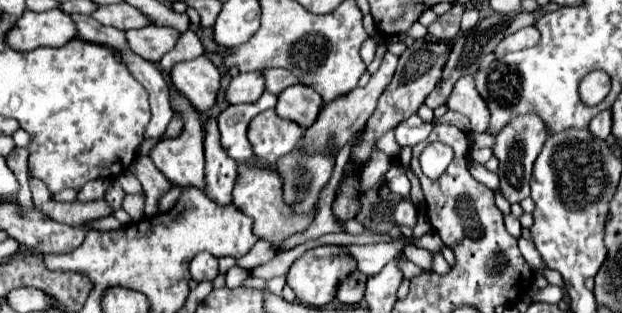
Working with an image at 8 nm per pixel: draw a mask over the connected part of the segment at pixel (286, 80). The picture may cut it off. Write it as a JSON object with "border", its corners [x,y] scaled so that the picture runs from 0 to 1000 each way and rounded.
{"border":[[[424,220],[421,240],[428,252],[428,291],[444,297],[444,304],[450,304],[466,272],[482,272],[486,265],[479,246],[463,233],[463,220]]]}

